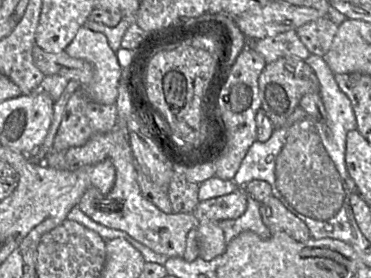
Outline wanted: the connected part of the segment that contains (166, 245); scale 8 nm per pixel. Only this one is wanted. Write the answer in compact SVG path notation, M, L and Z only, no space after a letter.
M126 122L126 133L123 132L122 130L114 128L114 129L112 129L112 130L106 132L106 133L94 134L82 146L71 147L69 149L66 149L66 150L60 151L60 152L51 151L45 157L45 161L43 163L46 164L49 167L52 167L52 168L62 169L62 170L70 170L70 169L77 169L77 168L79 168L81 166L93 165L93 164L99 163L99 162L104 161L104 160L110 160L113 163L114 167L115 167L114 185L111 188L111 190L109 192L107 192L107 193L101 193L100 190L95 188L95 187L90 187L89 189L87 189L85 191L85 193L82 195L81 199L79 200L79 202L77 204L77 206L80 208L80 210L83 213L85 213L89 218L91 218L93 221L95 221L95 222L97 222L97 223L99 223L99 224L101 224L103 226L113 228L113 229L118 229L118 230L126 232L132 238L134 238L135 240L137 240L141 244L145 245L146 247L148 247L149 249L151 249L152 251L154 251L157 254L164 255L164 256L166 256L168 258L170 258L170 257L182 257L182 255L183 255L183 253L185 251L187 234L192 228L195 228L197 226L198 221L195 218L195 216L192 214L192 212L191 213L164 213L161 210L159 210L155 205L153 205L150 201L148 201L147 199L145 199L142 196L142 194L140 192L139 185L137 183L137 166L136 166L136 163L134 161L132 151L131 151L131 147L130 147L130 144L129 144L128 139L127 139L127 122Z

